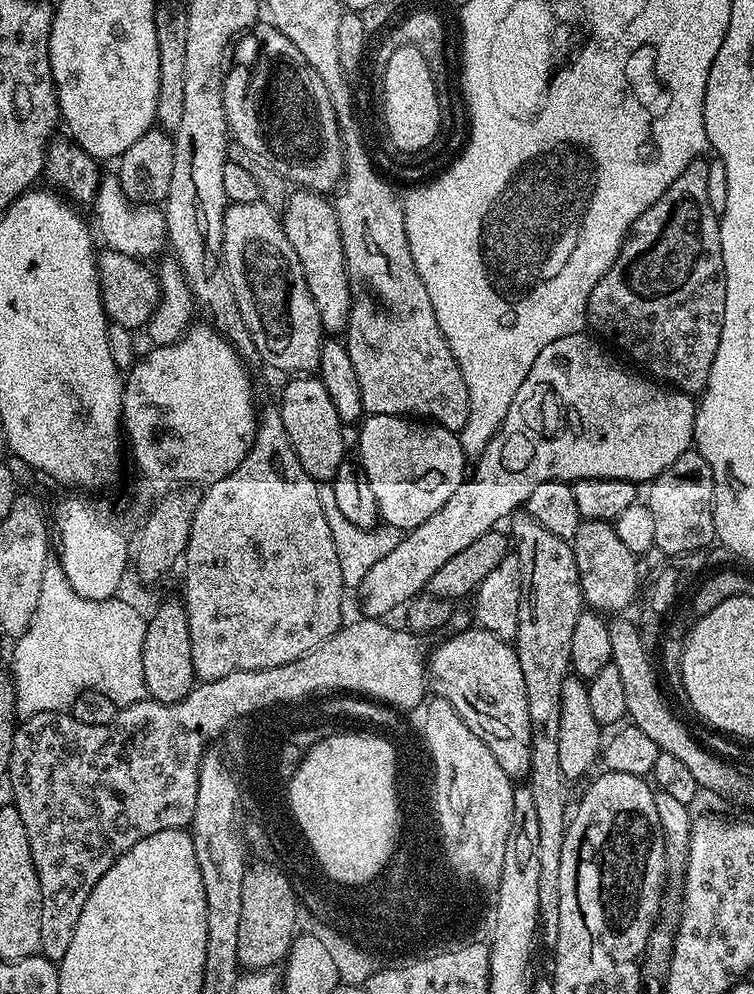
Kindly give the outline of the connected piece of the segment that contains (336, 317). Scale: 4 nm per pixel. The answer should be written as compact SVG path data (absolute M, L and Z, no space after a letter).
M293 191L282 209L282 223L286 238L290 238L290 246L294 246L294 254L298 254L298 262L302 262L302 274L306 278L310 298L314 298L314 306L318 306L318 318L325 333L343 333L350 318L352 291L335 203L327 195L318 192Z

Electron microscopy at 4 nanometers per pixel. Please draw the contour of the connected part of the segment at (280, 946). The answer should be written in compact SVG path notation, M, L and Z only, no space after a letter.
M249 863L242 879L242 916L238 929L238 962L244 970L272 970L287 957L298 935L298 897L292 881L272 864Z

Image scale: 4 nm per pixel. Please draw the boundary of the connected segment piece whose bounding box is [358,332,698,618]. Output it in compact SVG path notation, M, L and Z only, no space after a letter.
M575 332L566 338L558 338L558 342L550 342L550 346L534 358L534 366L530 366L526 382L518 386L518 394L514 394L514 402L510 402L510 410L506 410L504 425L496 431L484 453L475 461L476 469L473 472L471 469L470 478L465 479L454 494L450 494L450 502L446 502L438 514L430 514L426 522L411 529L394 551L371 566L369 573L362 578L358 593L360 608L364 611L361 613L365 617L387 617L387 612L403 609L409 600L415 600L427 589L430 578L434 578L434 574L450 558L454 558L454 554L462 554L470 542L478 542L482 534L493 531L499 520L507 521L513 513L523 509L530 494L534 494L542 482L575 482L586 478L651 482L693 447L697 401L689 393L665 386L633 370L627 363L619 364L607 350L599 339L584 332Z

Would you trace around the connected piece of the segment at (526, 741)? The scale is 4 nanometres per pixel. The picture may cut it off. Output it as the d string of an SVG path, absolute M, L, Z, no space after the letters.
M469 626L462 632L449 635L449 640L444 640L436 648L436 653L431 653L430 659L427 661L428 679L430 688L439 699L450 702L450 706L454 706L454 710L462 718L462 722L466 722L466 726L470 726L470 730L474 730L474 734L478 734L478 738L482 738L482 742L486 742L486 746L490 750L490 754L494 754L494 758L498 762L498 766L502 766L502 770L507 776L513 778L527 777L530 770L530 756L532 754L532 731L530 730L530 709L526 706L526 682L522 679L522 666L518 663L518 654L515 647L509 641L498 638L494 634L490 634L484 628L479 626Z

